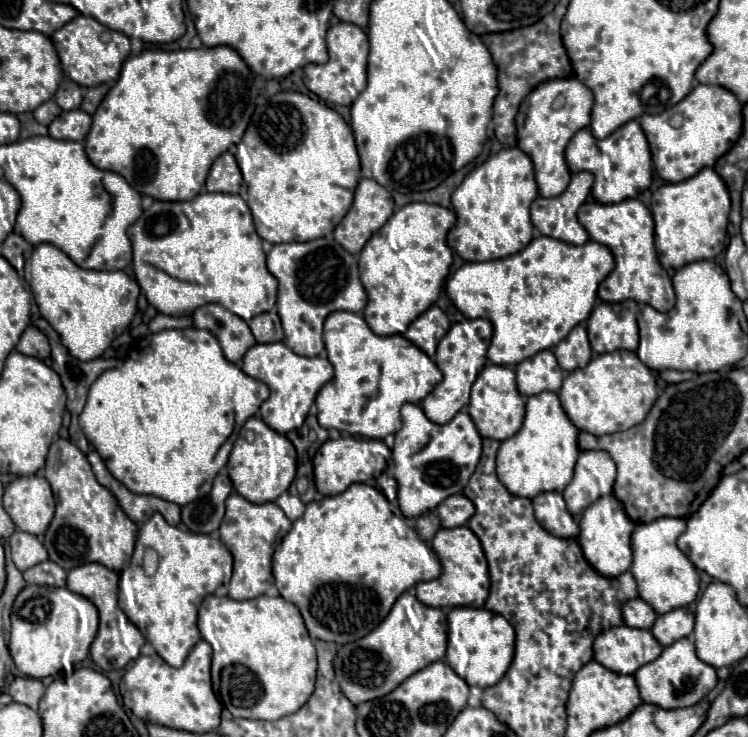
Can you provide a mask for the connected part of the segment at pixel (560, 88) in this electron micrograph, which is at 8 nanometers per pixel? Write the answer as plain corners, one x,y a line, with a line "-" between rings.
576,78
548,80
536,86
527,97
529,102
526,126
520,132
518,146
530,156
534,162
535,180
540,190
540,196
552,198
560,196
564,188
568,188
570,170
564,158
564,150
568,140
582,128
590,124
590,110
594,104
592,90

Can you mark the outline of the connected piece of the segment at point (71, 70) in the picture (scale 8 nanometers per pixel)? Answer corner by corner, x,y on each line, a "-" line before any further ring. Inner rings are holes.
78,14
66,26
56,30
52,34
52,42
54,42
56,52
60,56
64,74
70,80
74,80
76,84
86,86
86,88
116,82
120,76
122,62
130,54
130,38
128,36
106,28
104,24
100,24
92,16
84,16
84,14

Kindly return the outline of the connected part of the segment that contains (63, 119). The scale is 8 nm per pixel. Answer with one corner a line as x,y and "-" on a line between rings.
76,108
76,110
68,110
62,112
50,126
50,136
56,140
74,140
74,142
82,142
88,134
88,128
92,124
90,114
86,114
84,110

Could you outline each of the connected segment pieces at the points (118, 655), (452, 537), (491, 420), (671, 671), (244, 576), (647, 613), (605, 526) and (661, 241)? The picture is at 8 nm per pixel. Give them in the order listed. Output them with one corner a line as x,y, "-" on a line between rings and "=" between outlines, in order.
98,562
82,564
68,572
68,588
72,592
92,600
92,604
96,604
96,608
98,608
100,628
90,646
90,656
102,670
120,670
126,664
130,664
134,658
138,658
140,648
146,640
118,606
118,574
=
458,526
452,530
440,528
432,540
432,548
442,562
442,574
430,582
418,582
416,598
422,604
434,608
454,608
454,606
482,608
488,598
490,576
488,576
488,562
476,534
466,526
=
488,364
472,386
472,396
470,396
470,404
466,406
466,412
472,416
482,438
506,440
520,430
524,420
524,406
526,402
516,388
514,370
498,364
=
682,638
678,642
674,642
672,646
664,648
662,654
654,660
644,664
636,674
636,684
640,690
640,696
644,702
656,704
660,708
672,710
672,708
688,708
698,704
700,700
704,700
704,696
716,686
718,676
716,670
710,664
704,664
698,656
696,656
696,648
694,642
690,642
688,638
=
240,494
228,496
226,514
220,524
220,540
234,556
234,574
228,588
232,600
250,600
250,598
262,596
268,590
268,586
274,582
274,576
270,570
274,546
290,528
292,528
292,522
274,502
252,504
=
640,598
628,600
624,604
624,608
622,608
622,616
624,616
628,626
632,626
632,628
644,628
644,630
650,630
654,620
656,620
656,612
652,610
652,606
648,606
=
608,494
584,510
580,520
578,544
582,546
584,558
588,560
588,564
592,564
592,568
596,568
604,576
620,576
632,564
632,546
630,546
632,530
634,524
632,520
628,520
624,506
620,504
620,500
616,500
614,494
=
704,168
680,184
660,186
652,194
650,210
656,222
656,252
664,268
682,268
696,260
712,260
726,250
730,194
724,180
712,168

